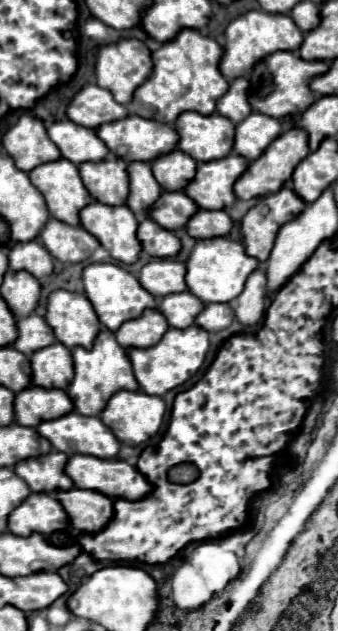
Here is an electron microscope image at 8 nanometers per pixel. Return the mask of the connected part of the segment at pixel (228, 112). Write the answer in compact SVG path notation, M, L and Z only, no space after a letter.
M235 78L229 84L229 90L217 100L217 112L233 120L235 124L241 122L245 116L249 116L251 108L247 102L247 88L249 88L249 80Z

